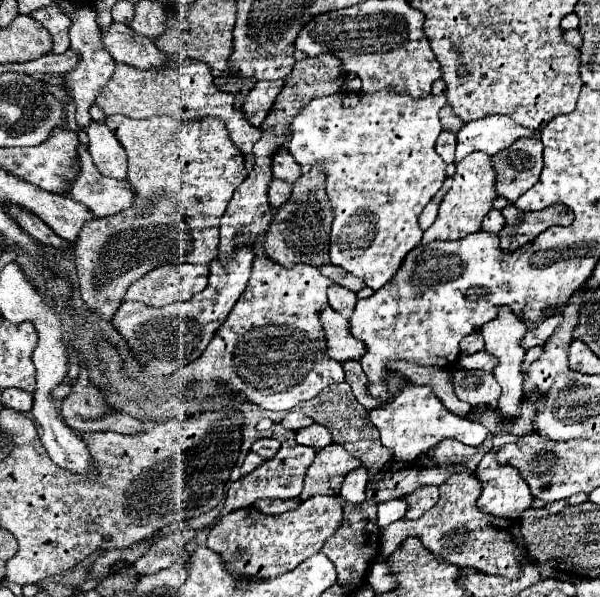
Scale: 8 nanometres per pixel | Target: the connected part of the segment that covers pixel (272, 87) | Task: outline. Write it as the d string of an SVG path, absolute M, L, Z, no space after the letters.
M277 79L277 81L257 81L255 87L249 91L245 103L243 103L243 113L249 119L251 125L261 127L263 119L267 117L269 109L275 103L275 97L281 93L285 81Z

